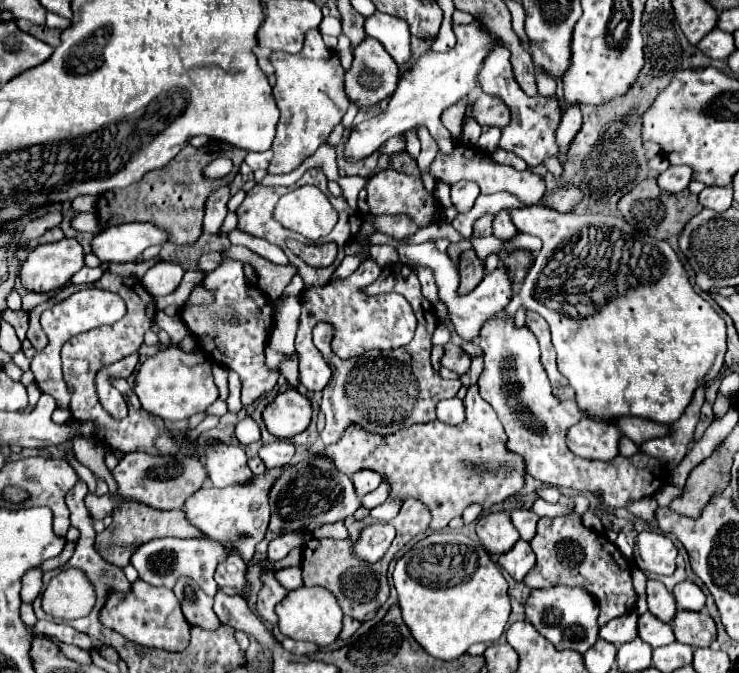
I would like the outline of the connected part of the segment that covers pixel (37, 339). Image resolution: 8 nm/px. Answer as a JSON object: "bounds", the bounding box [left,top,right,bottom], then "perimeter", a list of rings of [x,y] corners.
{"bounds":[27,305,48,351],"perimeter":[[[43,305],[35,307],[35,309],[29,313],[31,319],[29,319],[29,329],[27,329],[27,339],[29,339],[36,351],[43,350],[48,341],[41,325],[39,325],[39,317],[41,317],[41,313],[43,313]]]}

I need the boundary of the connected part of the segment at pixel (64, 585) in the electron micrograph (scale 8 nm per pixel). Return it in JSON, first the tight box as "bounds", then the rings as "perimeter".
{"bounds":[42,569,96,620],"perimeter":[[[79,569],[61,571],[42,593],[42,608],[53,618],[75,620],[87,616],[96,601],[87,577]]]}

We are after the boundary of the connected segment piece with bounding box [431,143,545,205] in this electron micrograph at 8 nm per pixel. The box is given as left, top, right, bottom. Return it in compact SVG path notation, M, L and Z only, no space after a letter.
M461 143L455 145L455 151L451 157L443 155L443 153L437 153L433 165L431 165L431 175L443 183L457 183L461 179L467 179L467 181L475 181L479 187L481 187L481 193L497 193L497 191L509 191L513 195L517 195L523 203L527 205L533 205L537 203L543 193L545 193L545 181L533 173L531 169L525 169L525 171L517 171L513 167L507 167L507 165L497 165L491 161L491 157L485 153L485 151L477 151L475 147L465 147Z

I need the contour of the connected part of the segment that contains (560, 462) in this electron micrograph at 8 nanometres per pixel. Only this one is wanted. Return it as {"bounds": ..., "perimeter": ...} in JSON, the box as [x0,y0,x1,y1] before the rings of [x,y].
{"bounds":[479,317,667,507],"perimeter":[[[497,317],[489,319],[479,335],[479,345],[483,349],[483,359],[485,359],[485,369],[479,377],[479,393],[485,401],[491,403],[491,407],[495,409],[495,413],[499,415],[499,421],[505,427],[507,433],[507,449],[511,453],[517,453],[527,467],[527,473],[547,485],[557,485],[557,487],[571,487],[575,491],[581,493],[595,493],[601,491],[605,505],[607,507],[625,507],[627,501],[633,499],[641,499],[641,497],[651,497],[655,495],[665,483],[667,483],[667,471],[665,467],[659,463],[659,459],[649,457],[645,453],[637,453],[631,457],[623,457],[617,455],[611,461],[593,461],[593,459],[581,459],[575,453],[569,451],[567,447],[567,431],[573,423],[577,423],[577,415],[579,415],[579,407],[575,401],[559,401],[553,395],[551,383],[547,379],[547,373],[541,365],[539,359],[539,345],[537,339],[533,337],[533,333],[529,333],[529,329],[521,327],[515,329],[513,327],[513,319],[505,319],[505,321],[497,321]]]}

